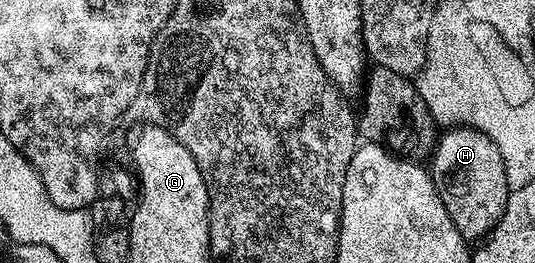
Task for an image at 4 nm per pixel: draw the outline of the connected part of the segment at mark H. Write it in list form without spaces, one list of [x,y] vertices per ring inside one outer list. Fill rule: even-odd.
[[[472,127],[444,130],[429,156],[429,170],[449,217],[453,217],[453,225],[464,239],[478,241],[495,228],[501,213],[505,213],[509,188],[501,149],[485,133]]]

